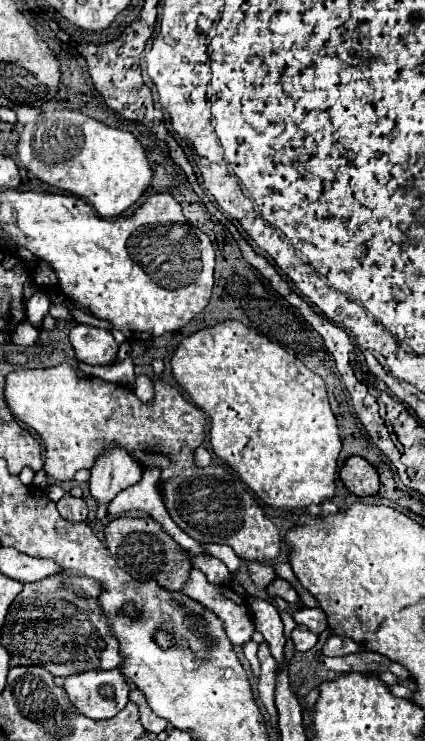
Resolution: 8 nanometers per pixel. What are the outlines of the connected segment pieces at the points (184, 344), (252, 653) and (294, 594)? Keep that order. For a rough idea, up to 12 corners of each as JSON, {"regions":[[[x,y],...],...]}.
{"regions":[[[237,320],[185,336],[177,384],[265,504],[335,494],[323,380]],[[251,640],[243,646],[243,652],[251,664],[253,680],[259,680],[257,644]],[[283,578],[267,586],[269,598],[299,606],[299,592]]]}

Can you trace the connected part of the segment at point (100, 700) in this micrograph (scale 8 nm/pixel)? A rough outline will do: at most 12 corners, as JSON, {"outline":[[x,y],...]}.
{"outline":[[115,670],[71,674],[69,702],[87,718],[113,718],[129,686]]}

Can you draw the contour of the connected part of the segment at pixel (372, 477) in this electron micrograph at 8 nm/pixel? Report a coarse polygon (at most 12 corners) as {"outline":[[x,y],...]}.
{"outline":[[349,456],[339,472],[357,496],[377,494],[377,470],[361,456]]}

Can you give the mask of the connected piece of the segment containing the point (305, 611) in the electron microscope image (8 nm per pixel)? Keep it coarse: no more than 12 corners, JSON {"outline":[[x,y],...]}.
{"outline":[[295,608],[293,620],[311,632],[327,628],[321,608]]}

